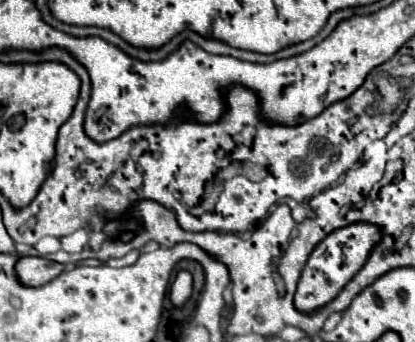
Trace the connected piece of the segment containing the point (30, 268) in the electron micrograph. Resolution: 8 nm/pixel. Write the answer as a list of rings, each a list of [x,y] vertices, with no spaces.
[[[22,256],[16,264],[16,274],[22,284],[26,286],[42,286],[62,274],[64,264],[48,262],[42,256]]]

